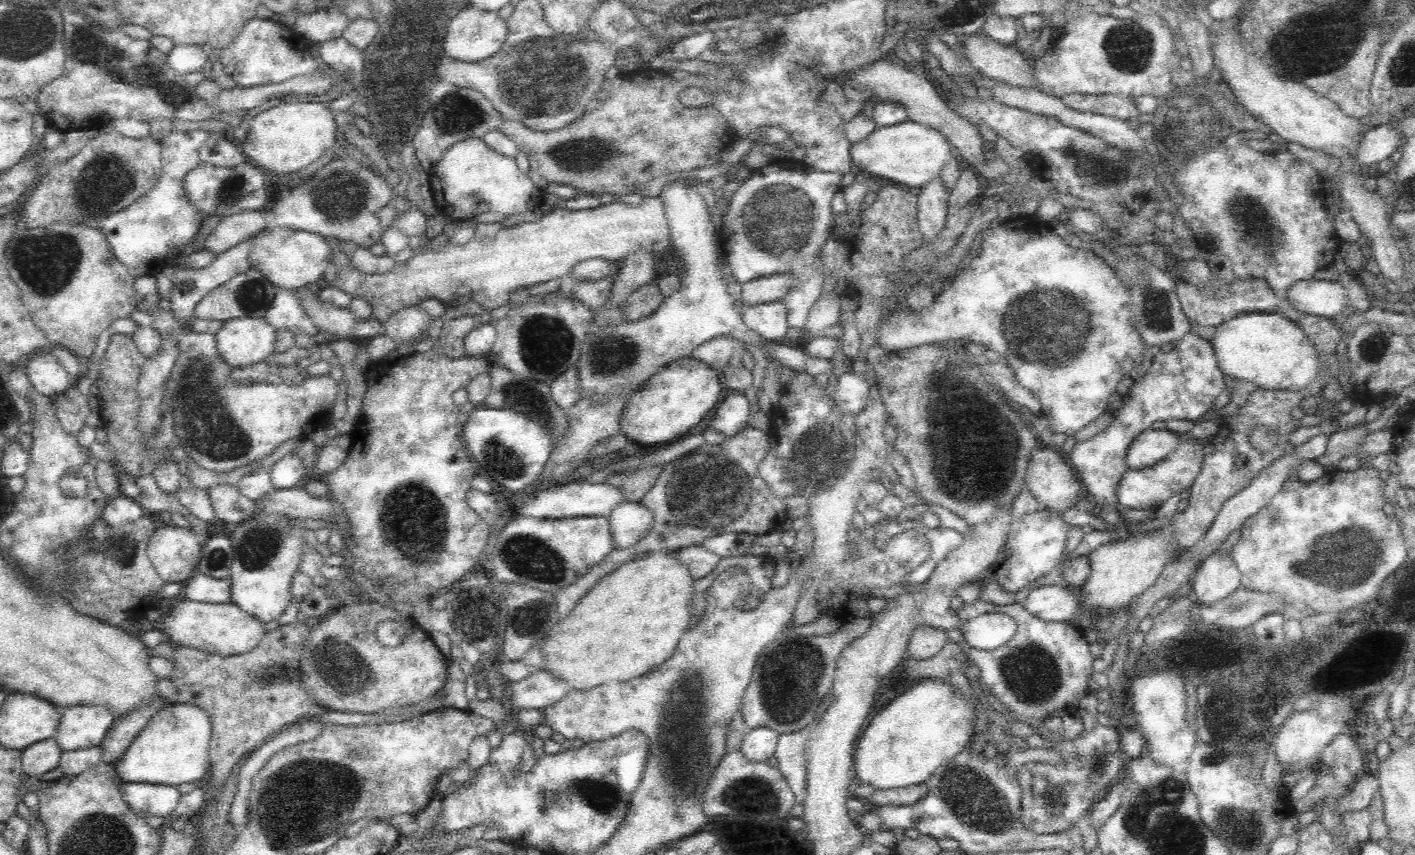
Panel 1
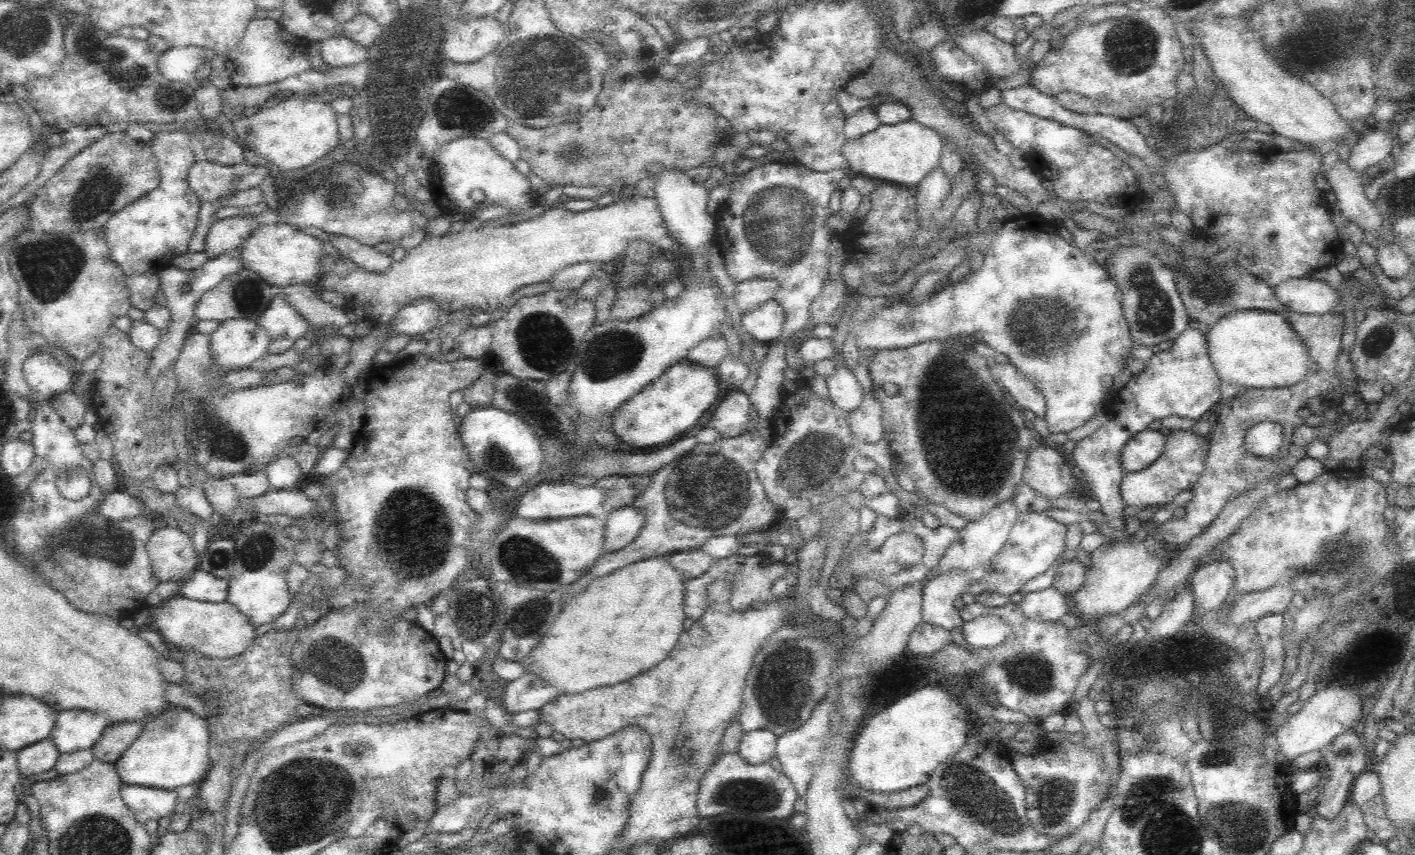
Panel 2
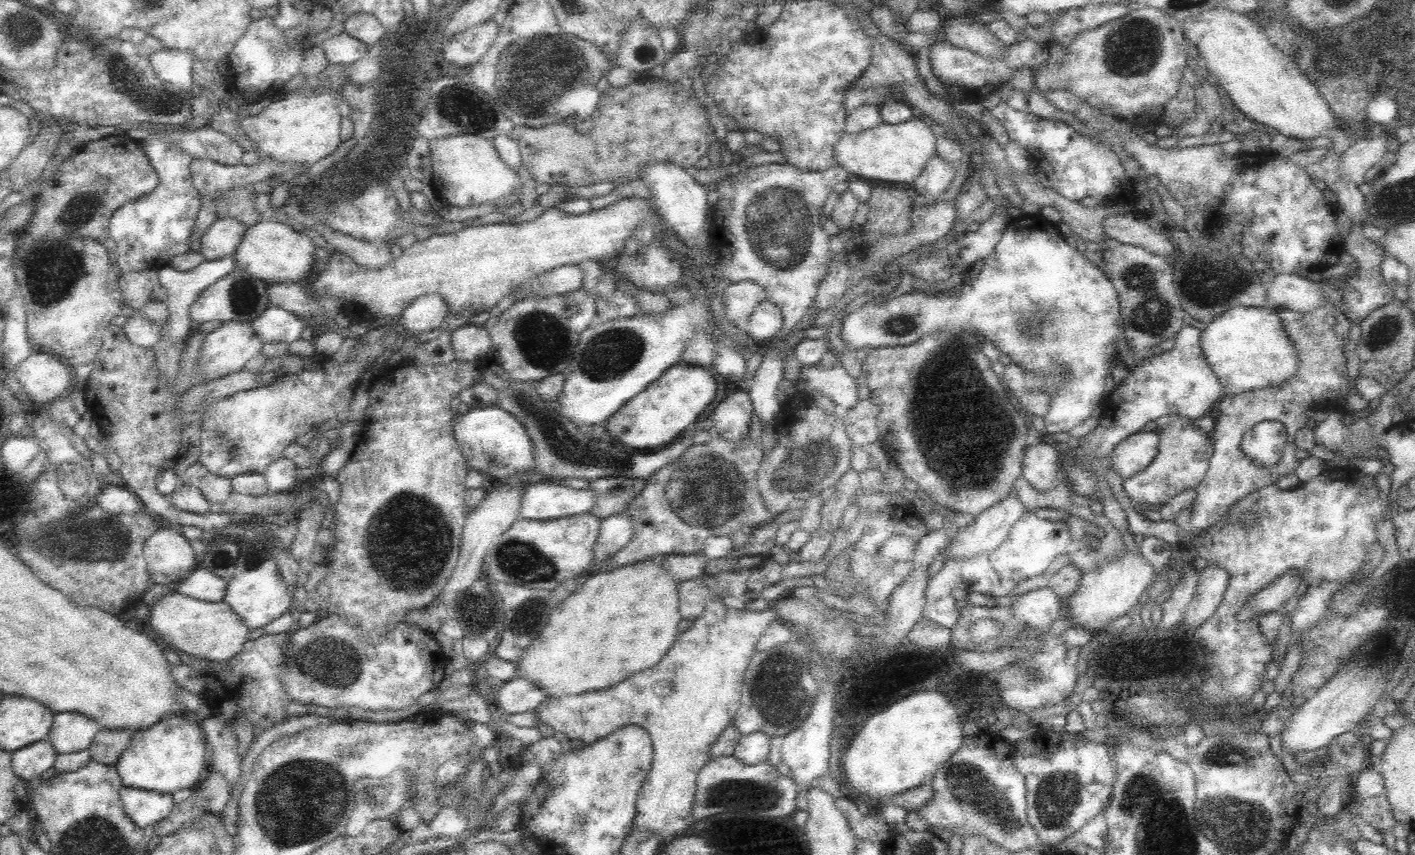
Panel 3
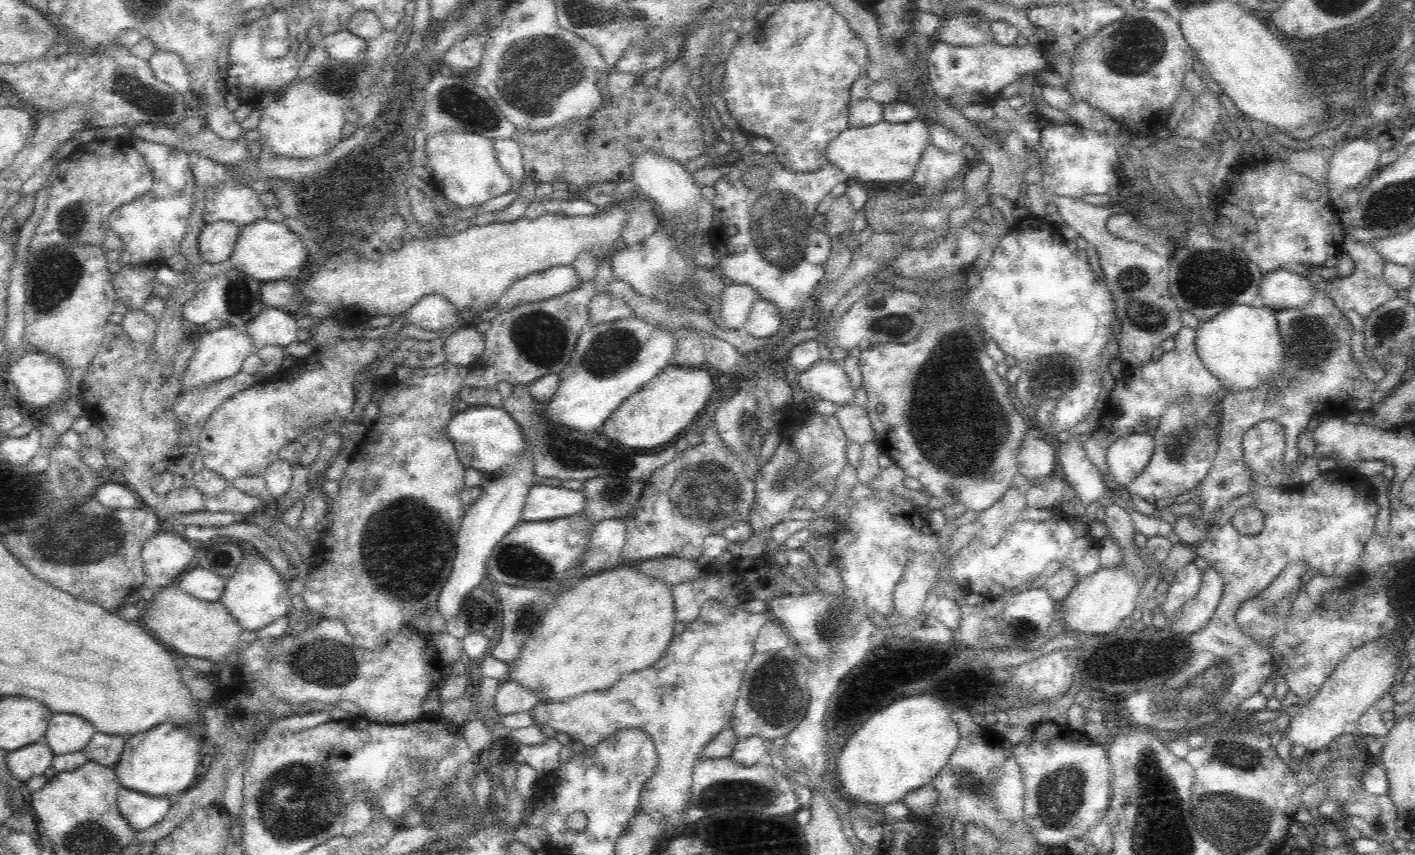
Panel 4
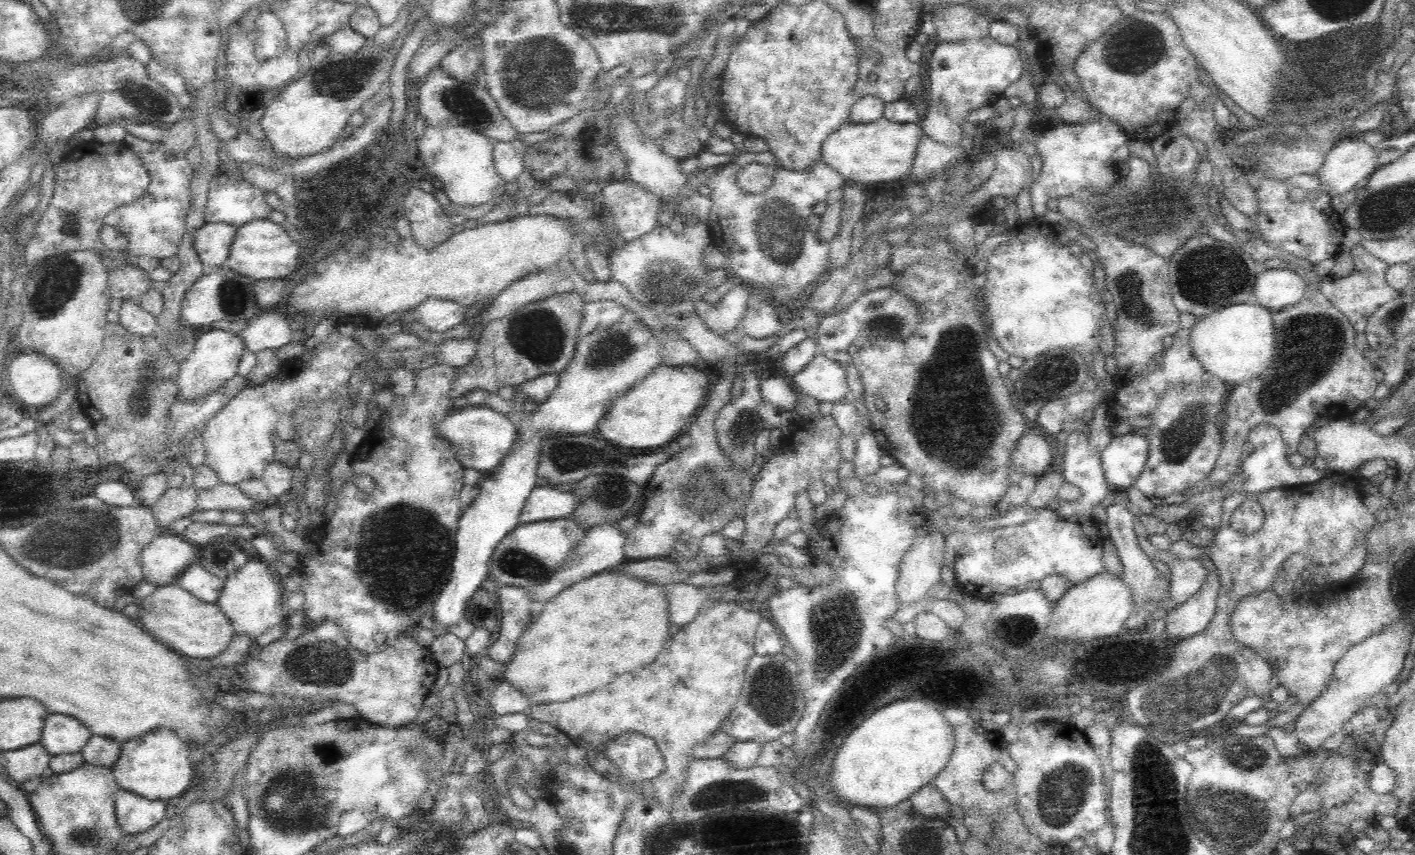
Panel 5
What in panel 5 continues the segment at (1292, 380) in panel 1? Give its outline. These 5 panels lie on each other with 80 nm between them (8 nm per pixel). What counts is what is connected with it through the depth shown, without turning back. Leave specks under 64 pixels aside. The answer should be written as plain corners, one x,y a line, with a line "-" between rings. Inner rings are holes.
1232,304
1232,306
1214,310
1210,314
1204,314
1197,318
1190,329
1190,346
1193,356
1201,363
1206,373
1221,378
1229,387
1233,387
1244,380
1258,376
1269,368
1275,356
1274,336
1276,336
1274,323
1268,308
1250,306
1250,304

